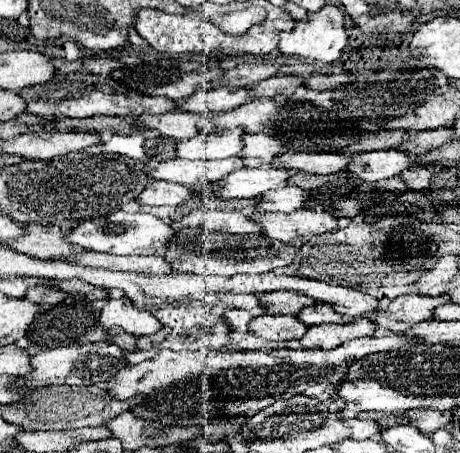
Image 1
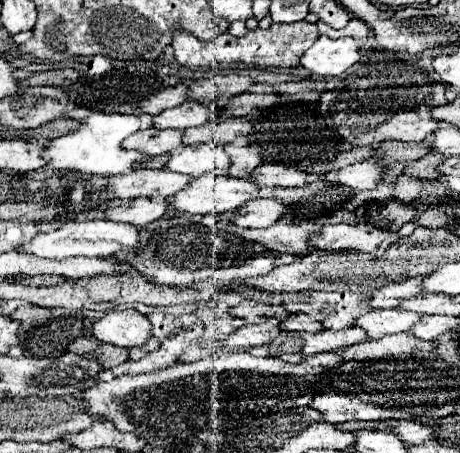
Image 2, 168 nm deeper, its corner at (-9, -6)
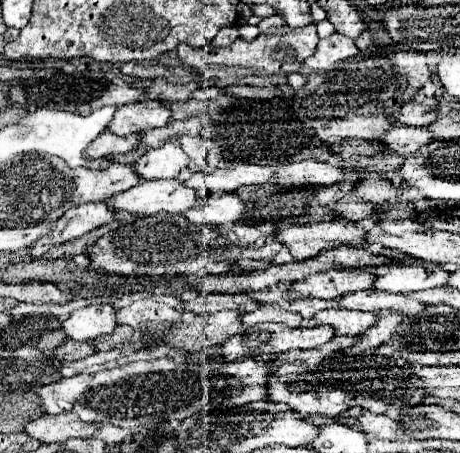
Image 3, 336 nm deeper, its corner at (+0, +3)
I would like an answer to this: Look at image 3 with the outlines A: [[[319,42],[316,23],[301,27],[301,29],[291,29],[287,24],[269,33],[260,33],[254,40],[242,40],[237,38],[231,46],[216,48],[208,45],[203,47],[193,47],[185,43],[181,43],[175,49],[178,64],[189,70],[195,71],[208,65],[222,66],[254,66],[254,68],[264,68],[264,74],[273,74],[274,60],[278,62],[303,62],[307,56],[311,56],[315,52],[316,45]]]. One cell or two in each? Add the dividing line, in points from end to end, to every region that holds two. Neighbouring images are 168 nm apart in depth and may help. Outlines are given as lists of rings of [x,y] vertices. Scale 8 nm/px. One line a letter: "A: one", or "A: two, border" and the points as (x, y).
A: one

